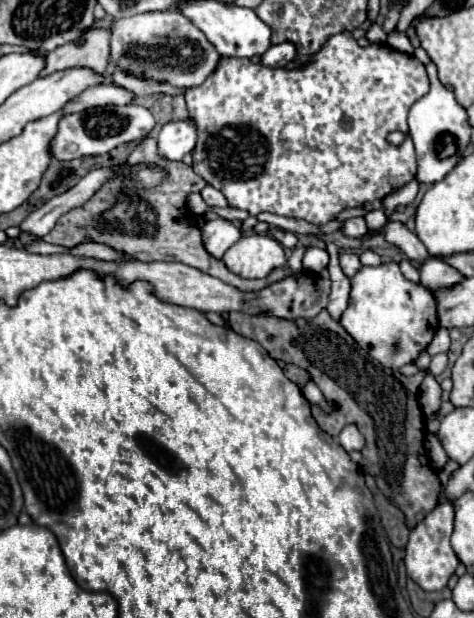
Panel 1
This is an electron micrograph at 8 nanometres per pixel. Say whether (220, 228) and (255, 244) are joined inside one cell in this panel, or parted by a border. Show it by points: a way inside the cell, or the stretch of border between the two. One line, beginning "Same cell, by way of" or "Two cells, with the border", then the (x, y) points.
Two cells, with the border (222, 260), (222, 255), (244, 233)

